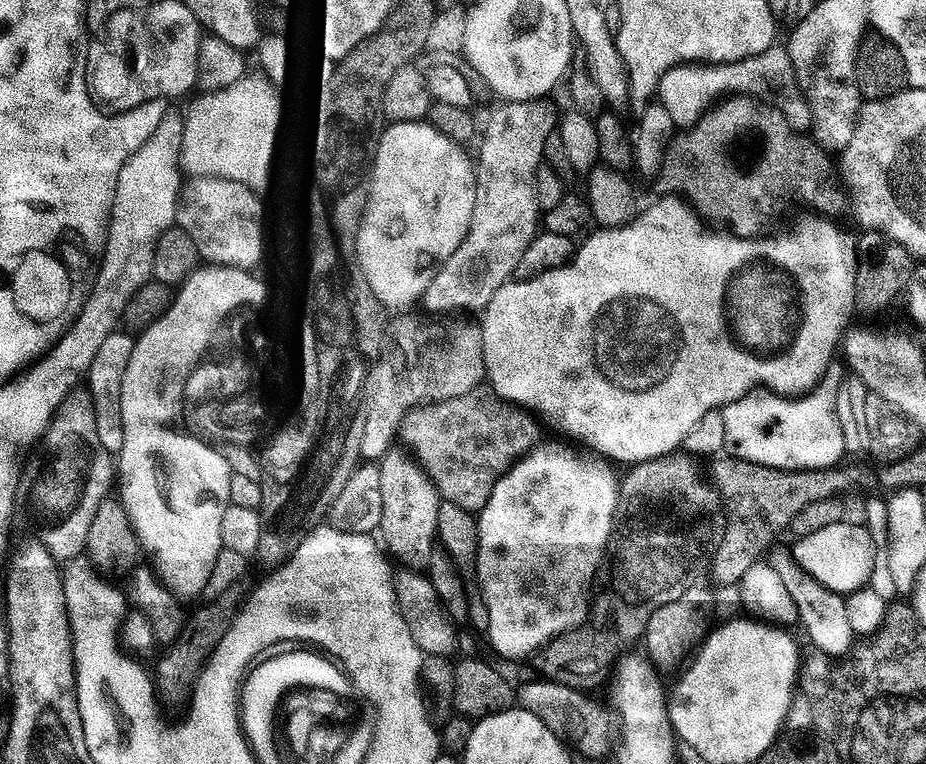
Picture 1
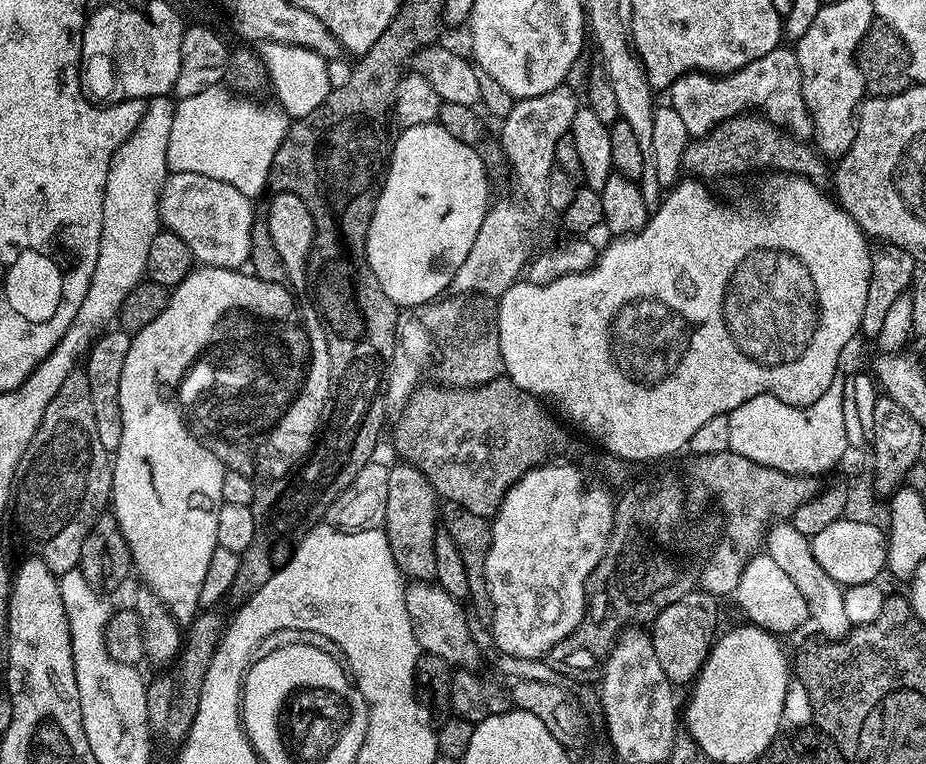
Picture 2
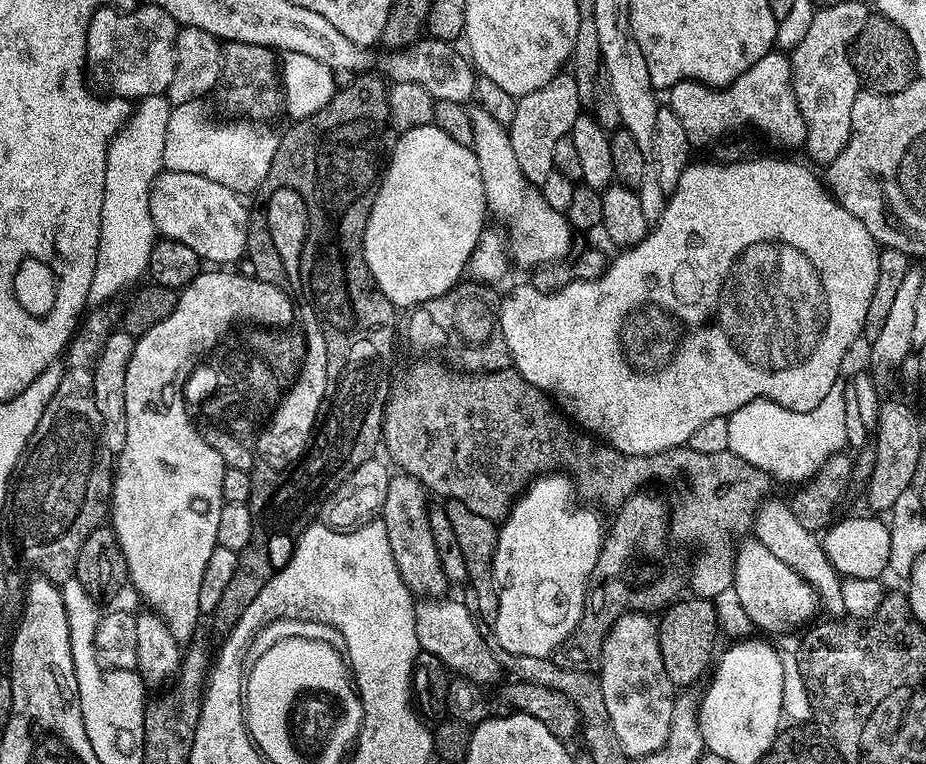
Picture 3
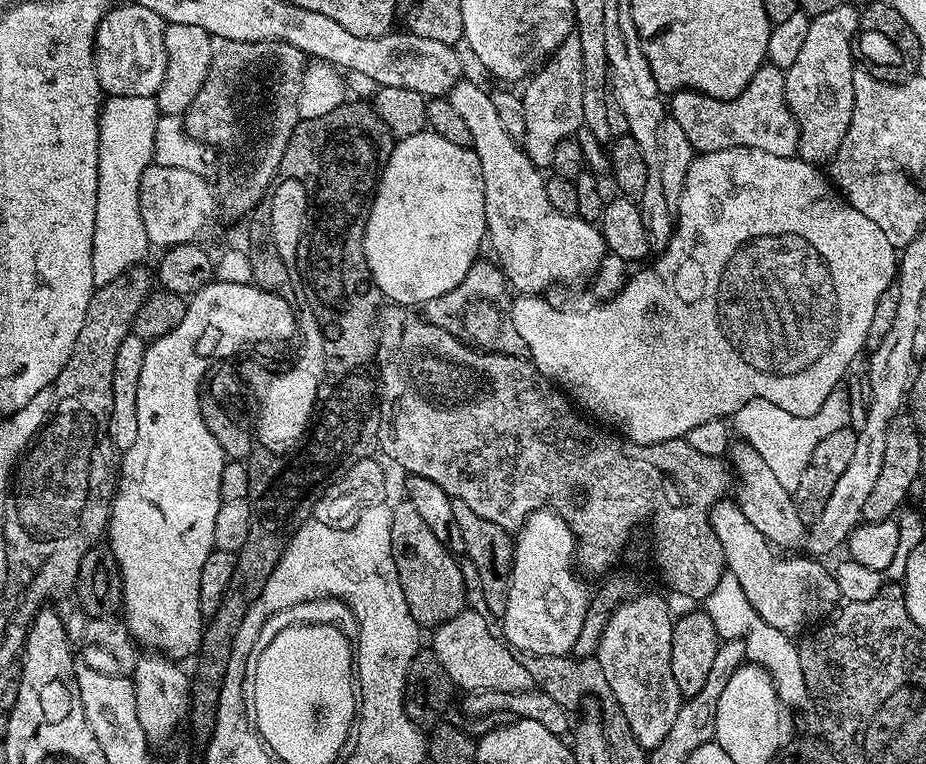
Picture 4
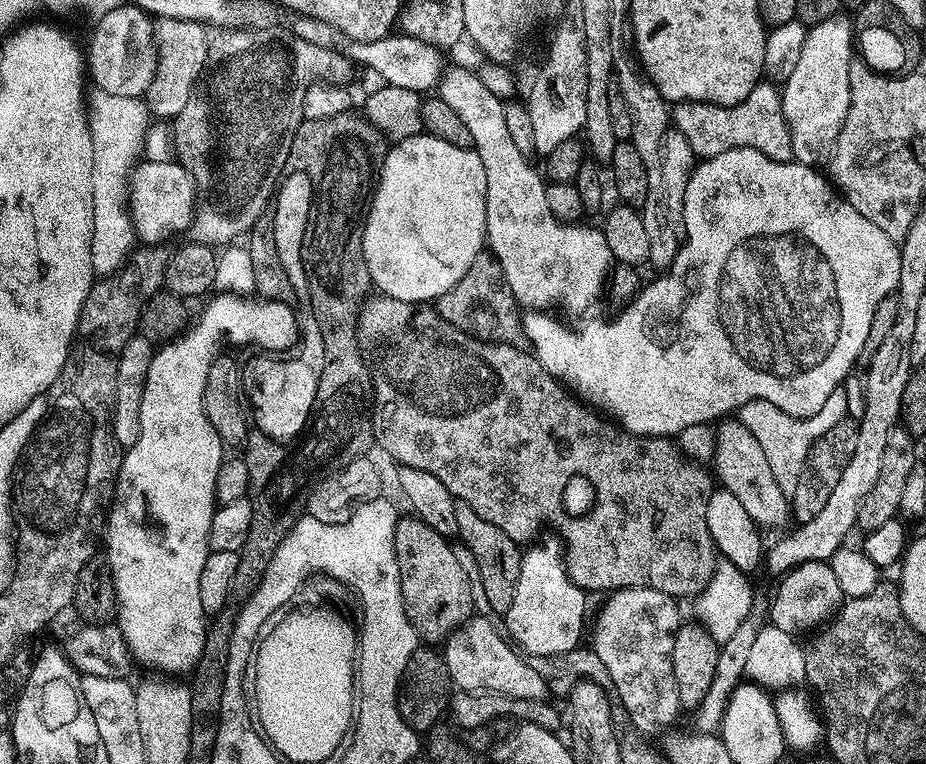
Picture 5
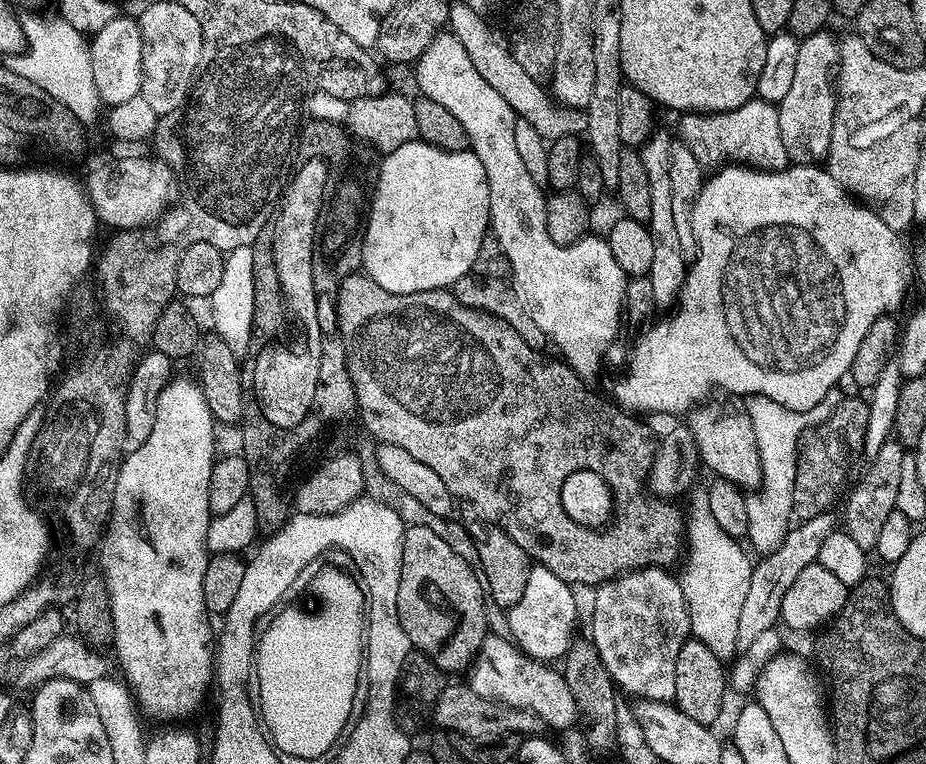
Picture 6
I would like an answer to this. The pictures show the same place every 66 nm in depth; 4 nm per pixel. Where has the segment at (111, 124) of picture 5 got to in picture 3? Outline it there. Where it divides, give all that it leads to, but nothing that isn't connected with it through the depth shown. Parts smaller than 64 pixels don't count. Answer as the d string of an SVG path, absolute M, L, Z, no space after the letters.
M167 95L144 97L131 109L131 115L108 143L98 254L94 278L90 282L92 298L114 296L122 288L132 283L135 285L135 280L148 271L150 250L158 239L156 227L150 218L148 191L164 168L162 146L166 146L169 111Z

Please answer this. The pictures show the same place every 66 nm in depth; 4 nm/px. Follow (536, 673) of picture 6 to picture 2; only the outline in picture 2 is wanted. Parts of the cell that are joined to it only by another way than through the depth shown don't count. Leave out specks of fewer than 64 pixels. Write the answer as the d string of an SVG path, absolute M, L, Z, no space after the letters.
M412 582L405 587L406 610L414 630L414 638L421 652L438 654L446 658L453 666L472 666L476 660L476 640L468 629L468 620L464 617L461 605L438 586L429 586L424 582Z

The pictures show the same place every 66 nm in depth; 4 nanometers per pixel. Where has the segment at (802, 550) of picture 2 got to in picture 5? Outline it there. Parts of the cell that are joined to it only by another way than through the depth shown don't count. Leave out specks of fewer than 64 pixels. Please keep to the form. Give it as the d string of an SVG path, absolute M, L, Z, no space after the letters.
M724 418L715 425L714 437L716 449L710 461L716 467L714 476L717 481L742 502L746 514L757 526L764 524L784 524L790 520L790 498L770 471L770 462L766 462L766 454L762 454L762 446L758 446L758 438L746 430L746 426L738 418Z

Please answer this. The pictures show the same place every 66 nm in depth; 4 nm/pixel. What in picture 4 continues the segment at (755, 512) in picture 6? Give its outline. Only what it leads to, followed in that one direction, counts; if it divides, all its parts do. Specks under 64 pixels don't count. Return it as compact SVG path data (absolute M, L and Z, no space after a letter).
M838 386L832 391L832 396L812 416L795 416L786 414L774 402L765 400L751 400L746 402L734 413L734 432L743 443L754 446L758 454L762 454L766 466L778 477L781 486L795 494L798 490L798 482L802 482L802 474L806 474L806 466L822 438L828 434L834 434L834 430L845 427L848 421L848 392L844 386Z

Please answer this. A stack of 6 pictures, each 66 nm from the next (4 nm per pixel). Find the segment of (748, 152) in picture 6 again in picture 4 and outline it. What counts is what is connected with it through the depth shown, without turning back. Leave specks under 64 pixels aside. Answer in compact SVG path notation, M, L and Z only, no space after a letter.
M764 63L756 71L754 78L750 78L746 90L742 90L742 94L738 94L733 100L710 98L706 94L691 90L673 92L670 100L672 100L672 106L670 102L670 118L674 122L678 122L678 126L682 126L682 131L686 134L686 138L690 138L693 153L703 154L731 148L757 148L766 150L766 154L778 154L778 158L797 155L800 147L800 131L786 102L784 72L772 64Z

